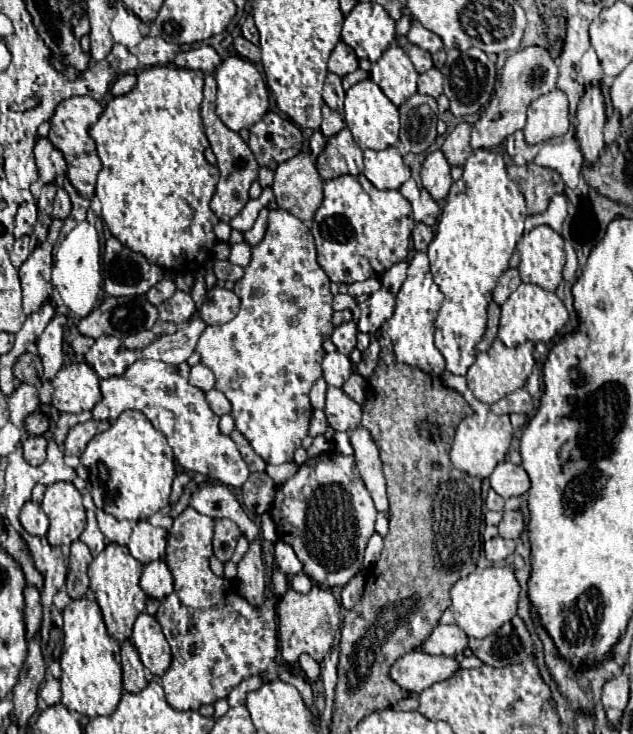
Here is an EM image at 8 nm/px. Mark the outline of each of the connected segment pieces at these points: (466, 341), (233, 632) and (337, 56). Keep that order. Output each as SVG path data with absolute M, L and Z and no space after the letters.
M485 148L475 150L463 166L461 180L453 182L453 186L451 186L447 204L445 204L439 224L437 224L435 238L427 250L427 256L431 260L433 280L445 296L441 310L437 314L437 320L435 320L435 346L445 356L447 370L457 376L465 376L469 366L475 362L475 344L481 340L481 336L485 332L487 304L491 302L491 292L493 292L499 276L509 268L509 258L515 250L517 240L523 234L525 218L527 218L527 208L525 208L523 192L507 176L503 156L499 152L485 150Z
M185 508L173 522L167 538L167 566L173 574L175 588L173 594L161 600L161 606L155 614L157 622L163 628L163 634L171 646L173 662L167 672L161 676L161 686L165 690L167 702L175 710L199 710L203 704L215 704L219 698L227 698L231 688L241 680L275 666L277 656L277 624L275 624L275 600L267 590L267 600L261 608L251 608L247 600L237 594L233 582L217 578L209 568L209 558L213 540L213 518L199 514L195 508Z
M339 42L329 58L329 72L337 74L337 76L347 76L351 72L355 72L359 68L359 60L355 56L355 52L351 52L351 48L347 48L347 44Z

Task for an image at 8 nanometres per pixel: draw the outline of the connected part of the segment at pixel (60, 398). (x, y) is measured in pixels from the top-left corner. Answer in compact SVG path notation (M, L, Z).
M75 362L63 366L53 384L53 406L59 412L87 412L101 400L99 378L87 362Z

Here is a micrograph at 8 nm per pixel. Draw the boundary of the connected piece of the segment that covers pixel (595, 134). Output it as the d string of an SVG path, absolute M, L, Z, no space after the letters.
M599 86L589 88L577 108L577 142L587 164L595 164L603 152L605 128L605 98Z

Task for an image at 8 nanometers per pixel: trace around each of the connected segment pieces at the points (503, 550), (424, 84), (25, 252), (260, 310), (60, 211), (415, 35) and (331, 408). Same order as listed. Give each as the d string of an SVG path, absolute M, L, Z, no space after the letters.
M501 536L485 542L485 556L487 556L487 560L491 560L491 562L501 562L501 560L505 560L513 550L515 550L515 542L513 542L513 540L505 540L505 538L501 538Z
M431 68L431 70L423 72L423 74L419 74L417 92L439 98L443 94L443 74L441 74L441 70Z
M23 236L19 240L15 240L15 246L11 250L11 262L15 268L21 268L21 264L29 258L31 254L31 238Z
M287 210L269 212L269 228L261 244L251 248L251 264L245 276L237 280L235 294L241 298L239 314L221 326L207 326L197 342L201 362L215 372L215 388L221 390L233 410L235 428L251 442L251 448L267 464L285 464L293 460L293 452L307 436L311 402L309 390L321 376L321 360L325 356L323 338L333 332L333 294L329 292L329 278L317 264L315 242L309 228Z
M57 188L57 194L55 194L55 200L53 200L53 218L59 218L59 220L65 220L71 212L71 200L65 192L65 188Z
M411 18L411 30L407 34L407 40L431 54L439 52L443 48L443 42L439 40L439 36L435 36L431 30L427 30L417 18Z
M327 388L325 414L329 426L339 432L353 432L361 424L361 406L351 400L341 388Z

